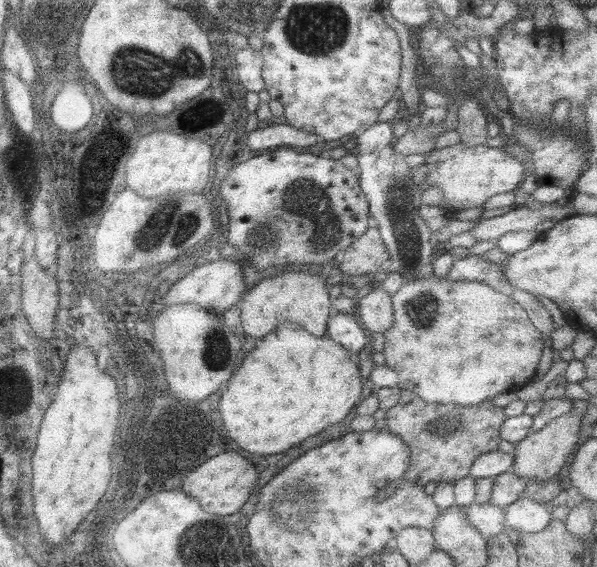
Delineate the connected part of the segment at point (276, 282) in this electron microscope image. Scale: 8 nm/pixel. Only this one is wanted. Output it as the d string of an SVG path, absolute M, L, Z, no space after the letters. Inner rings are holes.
M285 269L264 273L258 284L242 298L240 302L240 324L244 334L252 338L262 338L272 332L281 322L292 322L300 325L312 336L325 334L327 320L332 314L331 299L328 297L328 286L316 270Z

